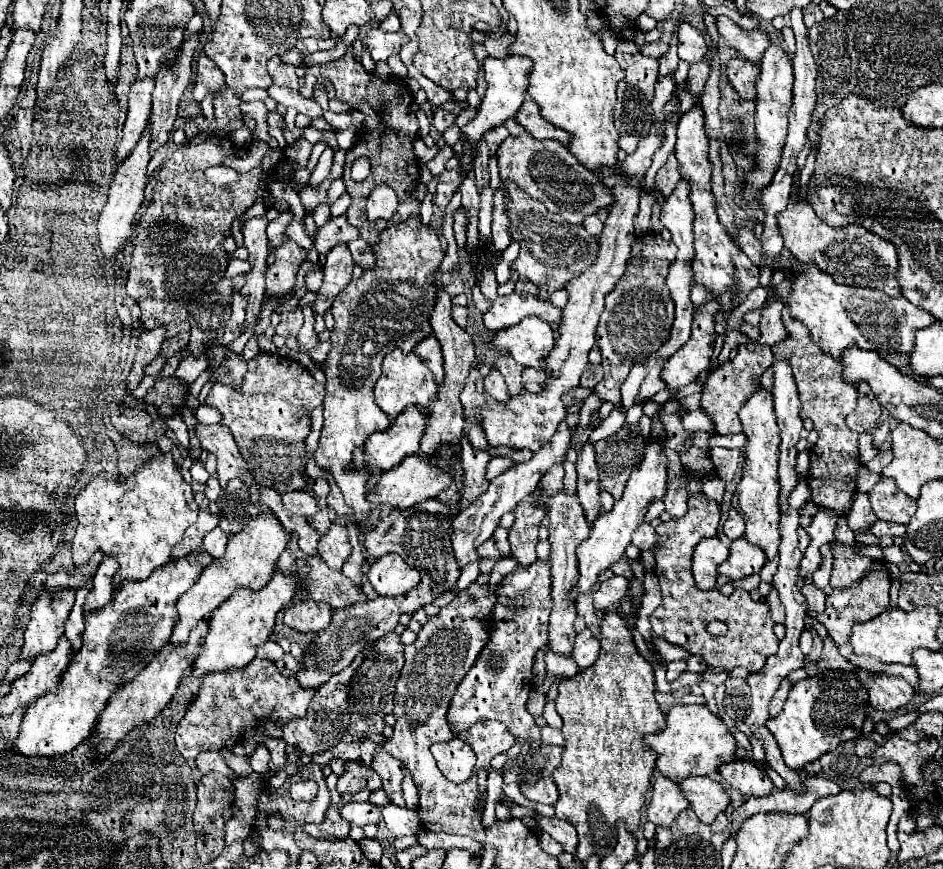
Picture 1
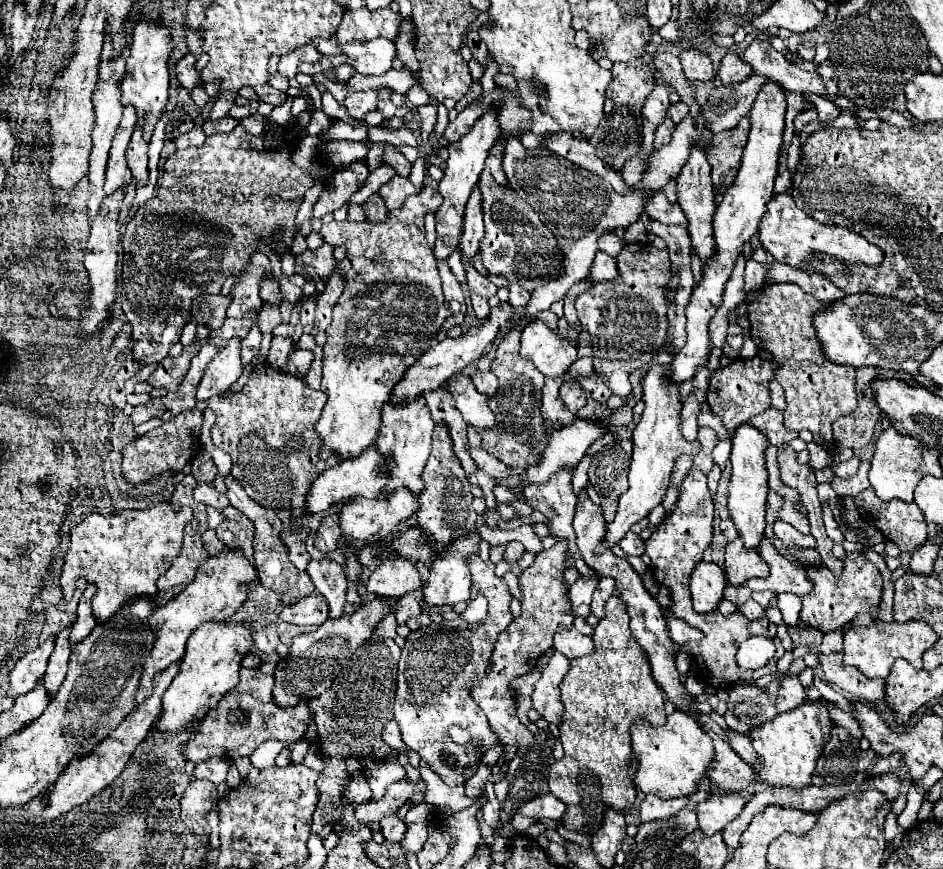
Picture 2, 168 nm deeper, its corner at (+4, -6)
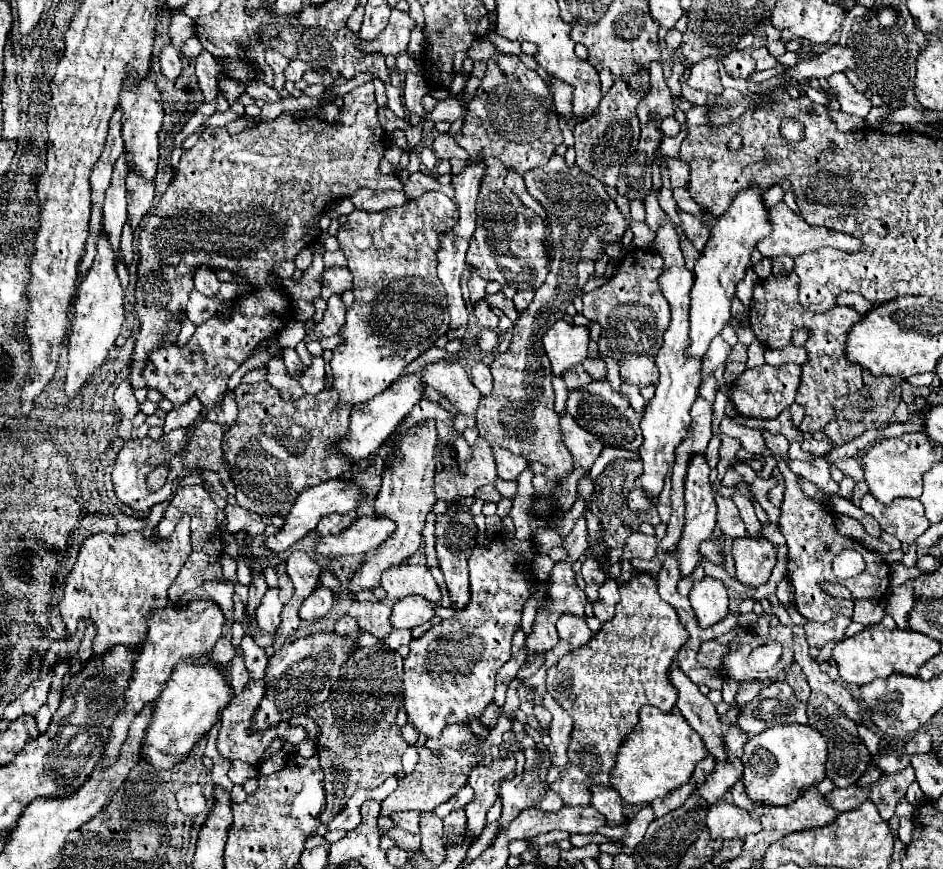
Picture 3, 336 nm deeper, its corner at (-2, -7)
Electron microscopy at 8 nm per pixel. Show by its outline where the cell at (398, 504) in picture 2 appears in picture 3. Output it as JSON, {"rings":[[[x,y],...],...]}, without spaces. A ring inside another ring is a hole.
{"rings":[[[363,515],[357,521],[351,523],[349,529],[343,529],[343,533],[321,537],[317,541],[317,551],[323,557],[341,557],[341,555],[355,555],[355,553],[367,553],[371,549],[377,549],[391,533],[395,531],[395,521],[383,515]]]}

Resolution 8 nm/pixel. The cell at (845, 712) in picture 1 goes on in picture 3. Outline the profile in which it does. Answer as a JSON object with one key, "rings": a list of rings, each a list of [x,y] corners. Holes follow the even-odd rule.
{"rings":[[[789,723],[769,727],[763,733],[751,737],[743,751],[743,783],[749,799],[753,801],[769,805],[787,805],[799,799],[805,789],[811,789],[825,779],[827,737],[811,725]]]}

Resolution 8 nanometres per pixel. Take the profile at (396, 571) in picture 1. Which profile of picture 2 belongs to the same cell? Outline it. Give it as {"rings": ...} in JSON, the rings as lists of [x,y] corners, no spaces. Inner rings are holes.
{"rings":[[[403,558],[383,560],[367,582],[367,590],[383,598],[401,598],[425,584],[413,562]]]}

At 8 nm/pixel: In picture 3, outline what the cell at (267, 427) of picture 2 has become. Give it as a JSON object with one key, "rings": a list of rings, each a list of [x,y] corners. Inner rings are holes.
{"rings":[[[269,381],[253,385],[241,383],[235,389],[235,399],[239,405],[239,415],[231,429],[227,429],[223,435],[223,453],[231,467],[231,479],[237,489],[235,499],[239,507],[261,517],[285,517],[295,505],[301,491],[319,485],[321,481],[335,479],[351,469],[351,459],[337,447],[337,443],[349,433],[351,409],[347,409],[347,405],[335,405],[335,401],[339,401],[339,395],[333,389],[321,391],[317,395],[305,393],[299,399],[283,399],[279,395],[279,389],[275,389]]]}

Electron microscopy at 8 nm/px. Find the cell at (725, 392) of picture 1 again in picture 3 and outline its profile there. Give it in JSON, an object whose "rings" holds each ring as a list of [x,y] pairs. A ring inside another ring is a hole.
{"rings":[[[763,363],[761,367],[745,369],[737,381],[729,387],[729,401],[733,403],[735,411],[741,417],[753,417],[753,419],[771,419],[777,417],[783,409],[787,409],[795,401],[795,393],[799,387],[799,375],[801,365],[787,363],[781,367],[771,367]]]}

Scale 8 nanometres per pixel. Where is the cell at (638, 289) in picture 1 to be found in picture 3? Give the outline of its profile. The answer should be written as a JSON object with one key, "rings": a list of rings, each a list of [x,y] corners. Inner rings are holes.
{"rings":[[[629,249],[619,261],[615,275],[605,285],[599,285],[597,289],[583,295],[583,315],[601,325],[601,337],[599,337],[601,357],[607,357],[607,355],[613,357],[619,365],[623,383],[635,385],[639,389],[655,385],[655,381],[659,379],[659,371],[655,369],[655,353],[661,349],[663,333],[671,323],[671,311],[667,305],[667,299],[661,295],[661,289],[657,283],[661,273],[663,273],[663,257],[659,257],[659,253],[651,249]]]}

